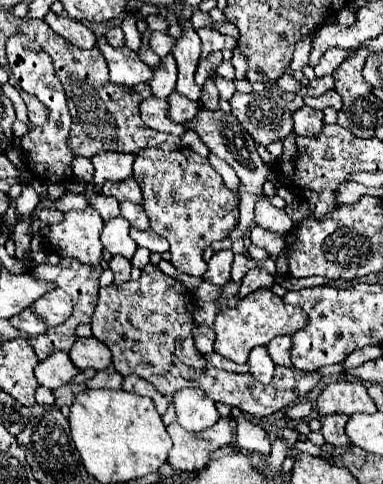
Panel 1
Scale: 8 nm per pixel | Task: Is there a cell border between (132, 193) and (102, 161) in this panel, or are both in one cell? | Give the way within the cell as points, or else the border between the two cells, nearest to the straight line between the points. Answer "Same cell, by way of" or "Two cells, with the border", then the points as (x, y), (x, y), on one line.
Two cells, with the border (101, 194), (103, 185), (106, 184), (106, 182), (126, 181), (127, 179), (133, 178)

